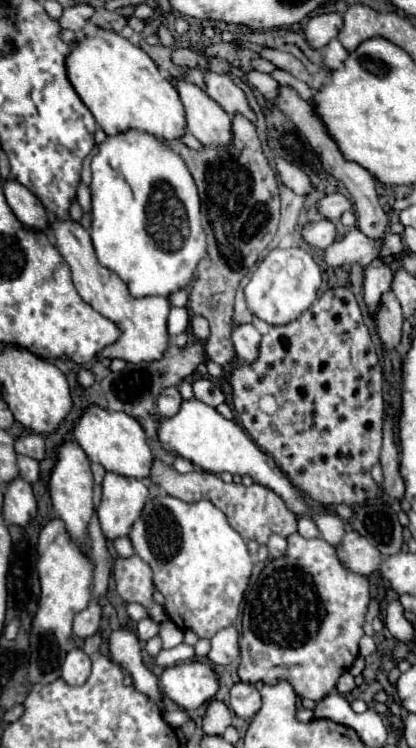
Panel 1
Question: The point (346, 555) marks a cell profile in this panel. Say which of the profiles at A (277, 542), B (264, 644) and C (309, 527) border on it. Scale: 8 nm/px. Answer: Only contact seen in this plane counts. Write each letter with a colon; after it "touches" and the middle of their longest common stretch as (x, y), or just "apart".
A: apart
B: touches (345, 566)
C: apart

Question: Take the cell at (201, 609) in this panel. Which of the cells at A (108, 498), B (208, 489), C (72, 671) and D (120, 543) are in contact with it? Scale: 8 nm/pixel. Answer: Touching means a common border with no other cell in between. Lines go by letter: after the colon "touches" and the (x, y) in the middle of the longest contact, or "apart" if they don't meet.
A: touches (139, 514)
B: touches (212, 504)
C: apart
D: touches (131, 543)

